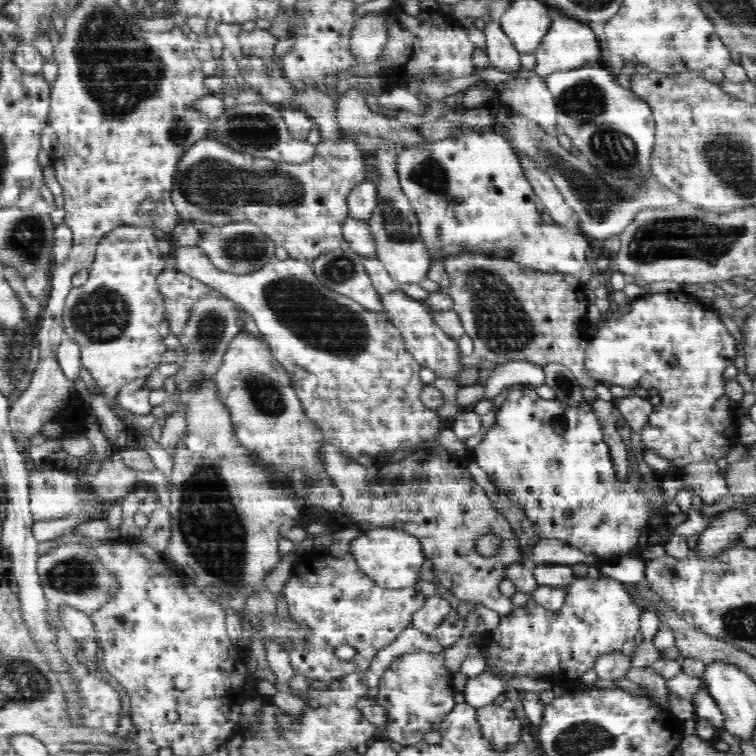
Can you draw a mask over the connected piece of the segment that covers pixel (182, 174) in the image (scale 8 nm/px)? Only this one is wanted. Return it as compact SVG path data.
M208 137L189 147L177 164L177 174L173 180L172 199L178 215L184 222L198 220L205 226L222 226L230 222L249 220L271 237L276 245L283 246L290 257L312 264L313 260L340 247L344 220L350 218L348 196L357 184L366 180L364 151L352 138L321 140L315 145L311 160L300 164L274 162L269 157L254 157L230 147L224 141Z

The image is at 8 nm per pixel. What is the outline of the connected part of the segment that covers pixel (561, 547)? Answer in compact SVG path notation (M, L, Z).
M538 539L532 550L531 560L536 564L586 563L589 559L578 549L562 544L557 539Z

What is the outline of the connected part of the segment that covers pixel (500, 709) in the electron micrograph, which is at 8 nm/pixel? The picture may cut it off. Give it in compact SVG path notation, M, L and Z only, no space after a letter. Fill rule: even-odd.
M494 703L475 708L475 722L479 734L491 750L508 751L520 744L523 724L512 707Z

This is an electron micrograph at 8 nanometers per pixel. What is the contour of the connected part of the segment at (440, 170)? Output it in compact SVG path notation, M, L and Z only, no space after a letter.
M470 128L468 134L456 138L424 140L422 144L415 143L400 150L396 167L398 167L396 171L398 171L399 186L402 187L417 214L422 239L428 245L430 254L448 244L473 248L477 250L473 252L476 256L490 256L492 250L510 250L512 260L523 267L542 272L574 274L583 284L590 280L592 269L586 259L586 252L590 250L589 238L584 238L584 234L580 236L576 230L568 232L564 230L564 226L558 228L542 222L541 214L536 212L537 196L534 194L532 183L526 177L520 157L503 135L497 132L482 134L482 129Z

